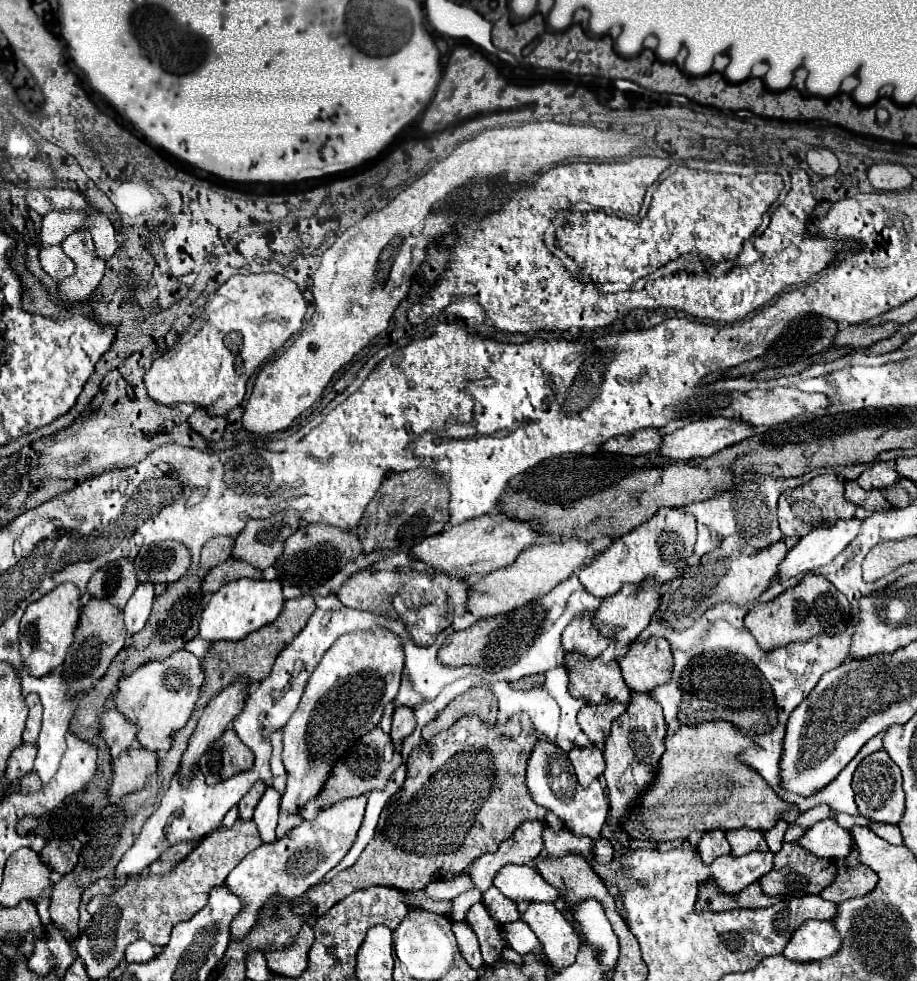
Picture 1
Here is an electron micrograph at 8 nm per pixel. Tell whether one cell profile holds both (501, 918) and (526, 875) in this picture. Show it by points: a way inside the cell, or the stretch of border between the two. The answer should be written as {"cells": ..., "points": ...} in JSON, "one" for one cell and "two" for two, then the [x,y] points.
{"cells":"two","points":[[493,885],[498,890],[500,890],[500,892],[504,894],[504,896],[507,896],[508,898],[510,898],[510,900],[517,902]]}

